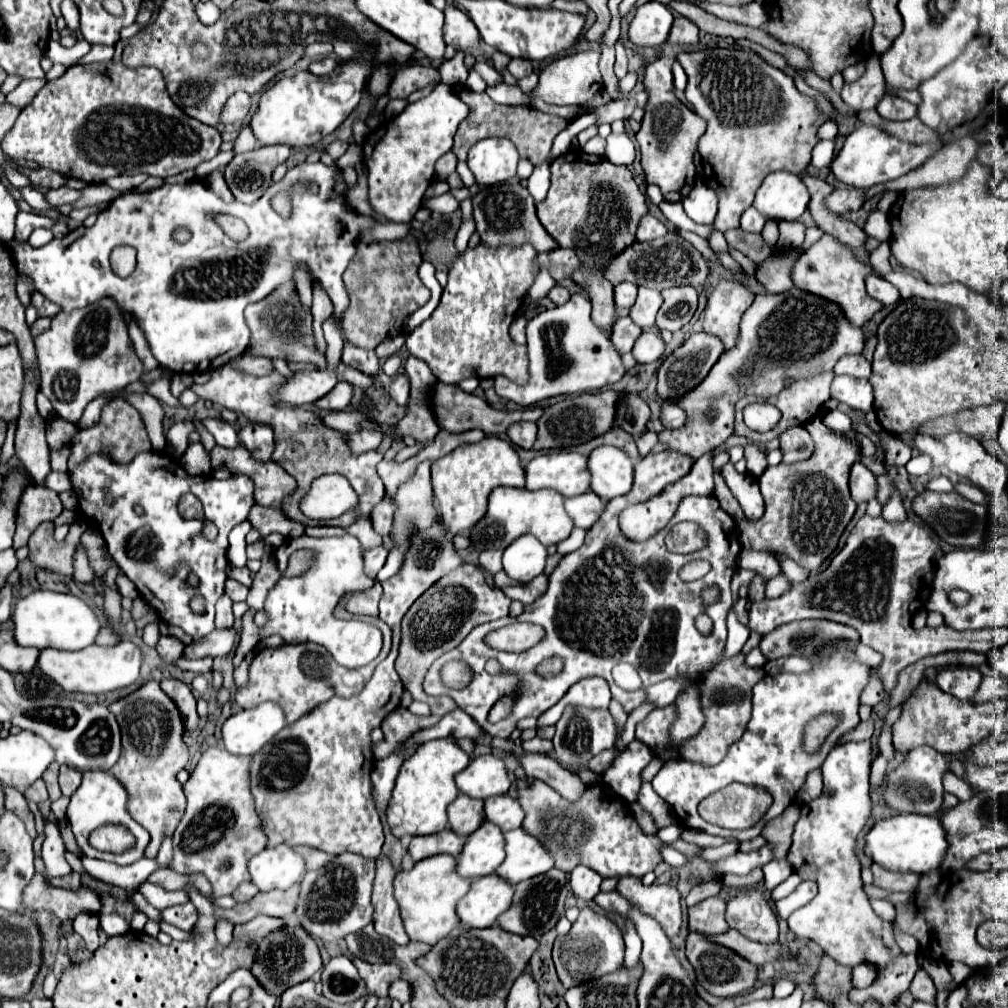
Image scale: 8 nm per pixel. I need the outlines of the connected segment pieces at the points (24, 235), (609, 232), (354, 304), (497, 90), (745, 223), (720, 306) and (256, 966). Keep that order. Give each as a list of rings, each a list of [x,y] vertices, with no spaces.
[[[19,211],[17,213],[17,219],[15,219],[17,227],[15,227],[15,241],[27,241],[29,235],[39,229],[39,227],[47,227],[51,229],[55,219],[49,217],[49,215],[39,215],[39,213],[33,213],[33,211]]]
[[[581,149],[567,151],[565,155],[557,157],[551,163],[551,187],[547,191],[547,199],[537,207],[537,215],[539,215],[539,221],[543,223],[543,227],[547,229],[547,233],[557,241],[559,247],[575,249],[581,265],[573,273],[573,281],[589,295],[589,301],[593,303],[591,317],[599,327],[609,327],[615,321],[613,283],[607,281],[603,273],[613,257],[623,253],[627,249],[627,245],[633,245],[637,225],[639,225],[641,217],[645,217],[645,213],[649,213],[647,199],[641,193],[641,189],[637,187],[631,171],[627,167],[613,165],[605,157],[589,155]]]
[[[411,235],[391,243],[357,245],[357,255],[343,273],[343,283],[351,299],[351,305],[345,311],[345,333],[353,345],[375,349],[381,341],[397,337],[405,317],[427,303],[429,291],[417,277],[421,261],[417,241]]]
[[[499,83],[495,87],[487,87],[485,91],[493,101],[497,103],[505,103],[505,105],[523,105],[523,107],[529,107],[531,101],[529,97],[519,89],[519,87],[511,87],[507,83]]]
[[[749,207],[749,209],[741,215],[741,229],[743,229],[743,231],[751,231],[751,233],[761,233],[765,221],[767,221],[767,219],[761,217],[761,213],[757,213],[757,209]]]
[[[721,279],[709,295],[703,311],[703,331],[719,337],[725,351],[737,343],[741,315],[753,303],[753,297],[747,285],[731,279]]]
[[[287,923],[285,927],[269,933],[261,943],[255,945],[255,961],[251,965],[253,977],[261,983],[261,987],[267,993],[273,993],[275,997],[281,997],[285,989],[311,979],[321,969],[321,953],[315,943],[315,939],[301,927]]]

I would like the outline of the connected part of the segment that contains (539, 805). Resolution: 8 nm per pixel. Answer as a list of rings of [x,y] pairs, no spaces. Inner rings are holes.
[[[535,781],[531,787],[519,791],[519,803],[525,811],[523,829],[527,833],[535,835],[549,849],[549,853],[555,857],[555,867],[565,873],[573,871],[577,865],[587,865],[593,871],[597,871],[601,877],[623,877],[623,875],[643,877],[645,873],[653,871],[657,867],[657,863],[661,863],[661,855],[657,849],[659,839],[641,833],[641,827],[637,825],[627,801],[623,797],[615,795],[605,783],[589,785],[579,803],[567,803],[547,783]]]

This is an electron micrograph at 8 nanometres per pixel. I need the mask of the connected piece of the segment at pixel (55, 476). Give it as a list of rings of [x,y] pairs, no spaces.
[[[51,471],[47,477],[45,477],[45,487],[55,491],[55,493],[61,493],[61,491],[69,491],[71,489],[71,483],[67,479],[65,473],[57,473],[57,471]]]

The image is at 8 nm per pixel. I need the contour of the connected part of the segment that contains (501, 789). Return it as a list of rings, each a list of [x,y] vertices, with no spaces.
[[[497,755],[475,757],[465,771],[457,773],[455,783],[461,793],[475,799],[503,795],[509,791],[509,785],[511,785],[507,767],[503,759]]]

